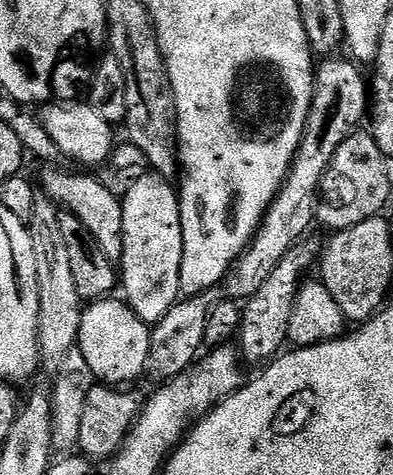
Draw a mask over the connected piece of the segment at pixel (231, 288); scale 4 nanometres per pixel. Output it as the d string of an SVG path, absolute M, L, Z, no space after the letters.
M325 58L321 62L324 64L321 67L319 64L315 68L316 92L312 94L312 112L304 130L304 140L300 143L296 160L292 162L292 168L288 170L288 175L284 178L283 185L280 186L280 192L277 193L276 200L268 207L268 212L264 215L264 220L260 223L260 227L252 239L252 244L236 260L236 264L229 271L228 278L224 280L222 286L213 287L211 291L206 291L202 295L189 295L181 298L172 306L170 313L166 313L166 317L162 317L162 321L158 321L151 328L152 336L150 337L147 374L160 379L156 381L167 381L178 377L183 371L187 371L193 363L197 362L198 356L204 347L206 317L210 317L214 304L219 303L223 298L233 301L246 301L250 297L254 297L254 293L258 293L258 289L262 289L262 284L268 280L270 273L274 273L276 266L282 262L282 257L286 257L286 253L290 253L290 249L294 249L297 243L307 236L304 234L311 229L312 223L314 227L317 222L316 205L320 201L320 178L328 171L330 161L334 161L334 153L338 153L342 141L346 141L346 137L350 137L358 130L363 124L360 122L363 119L365 122L370 111L370 87L366 82L366 75L360 72L363 70L351 58L340 58Z

